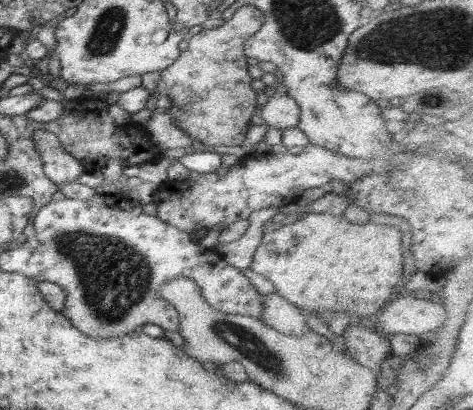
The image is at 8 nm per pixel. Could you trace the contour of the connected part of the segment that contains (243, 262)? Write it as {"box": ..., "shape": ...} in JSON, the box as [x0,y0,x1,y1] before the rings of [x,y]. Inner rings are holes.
{"box":[213,211,267,274],"shape":[[[256,211],[254,219],[250,217],[249,228],[242,237],[230,243],[220,244],[219,247],[214,248],[213,254],[216,257],[221,256],[243,274],[247,269],[251,270],[254,252],[260,245],[264,228],[267,226],[267,223],[264,223],[264,219],[262,219],[264,213],[266,211]]]}

